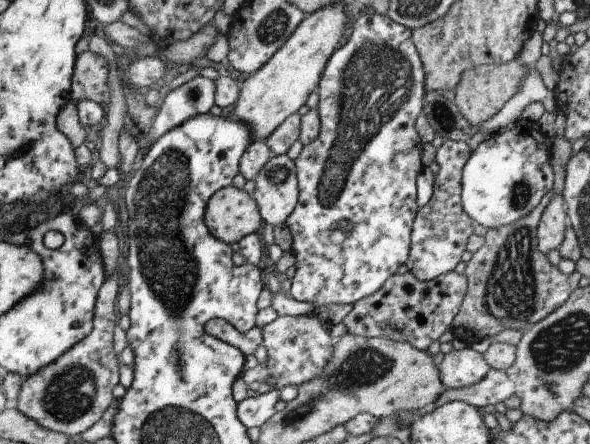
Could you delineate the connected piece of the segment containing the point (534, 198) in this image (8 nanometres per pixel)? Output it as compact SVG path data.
M519 120L507 132L495 134L483 140L462 169L459 205L463 213L473 222L489 229L499 229L503 225L515 223L529 215L539 204L544 194L552 190L553 170L550 164L551 139L545 135L537 122Z

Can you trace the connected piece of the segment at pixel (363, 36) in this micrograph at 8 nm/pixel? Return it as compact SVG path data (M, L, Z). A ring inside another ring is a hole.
M364 14L356 17L346 33L347 41L329 56L317 83L316 112L320 123L319 135L314 142L302 148L299 156L293 160L298 196L296 206L284 221L284 227L291 235L290 253L293 255L293 278L289 296L292 300L313 304L316 308L328 304L353 304L360 299L374 294L385 283L385 280L396 273L399 266L407 261L410 248L410 231L418 208L416 207L416 178L422 172L420 156L422 144L415 129L417 118L422 116L424 98L424 72L412 41L412 31L401 24L393 22L387 15Z

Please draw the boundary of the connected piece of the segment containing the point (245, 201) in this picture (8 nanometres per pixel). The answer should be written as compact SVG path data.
M230 185L218 189L209 198L203 223L210 236L231 245L249 234L259 233L262 220L252 198Z

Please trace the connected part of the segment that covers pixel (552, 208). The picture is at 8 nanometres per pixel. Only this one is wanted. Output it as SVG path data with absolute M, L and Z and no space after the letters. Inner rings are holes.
M561 194L551 198L536 227L536 248L539 253L546 256L552 250L558 249L569 226Z

